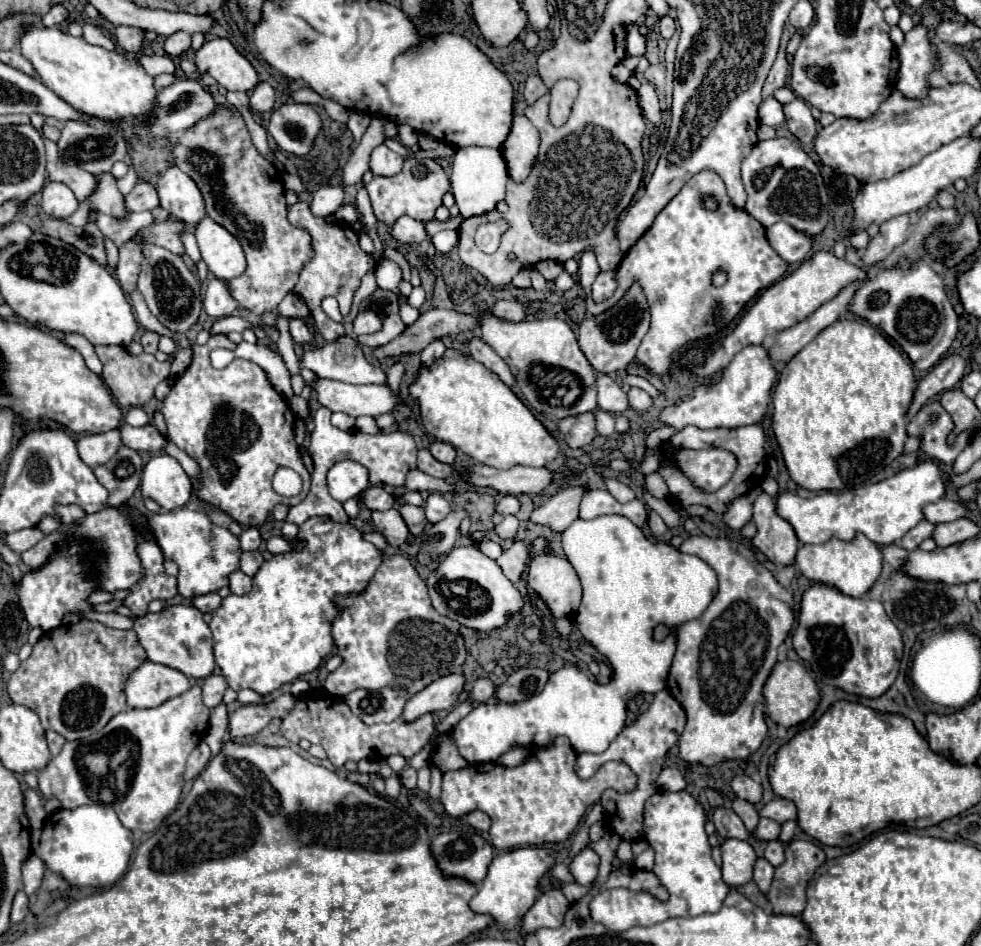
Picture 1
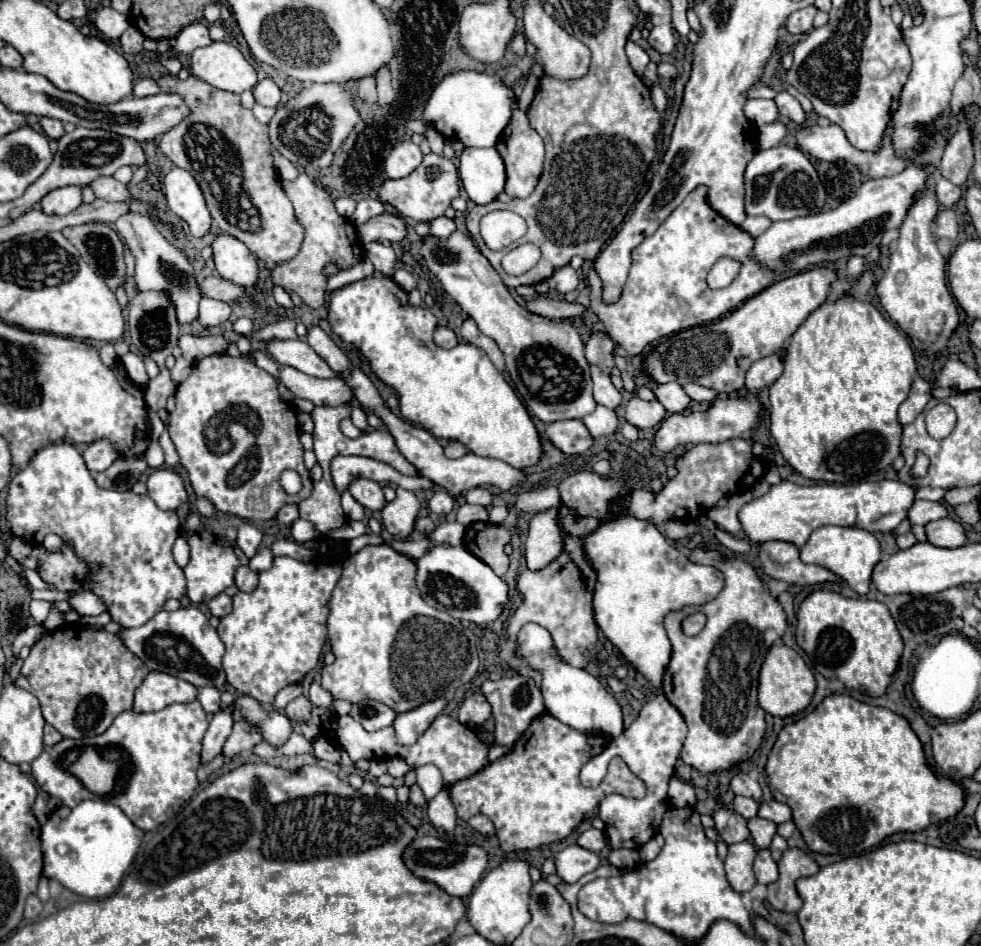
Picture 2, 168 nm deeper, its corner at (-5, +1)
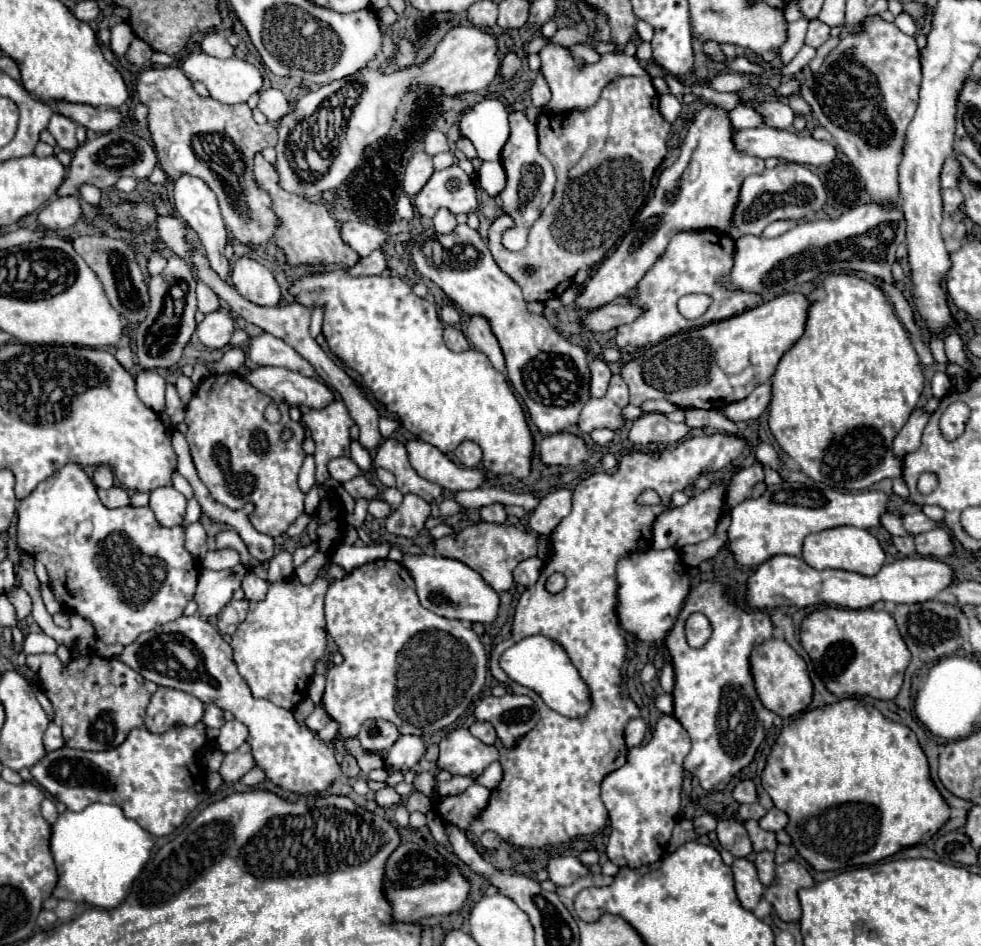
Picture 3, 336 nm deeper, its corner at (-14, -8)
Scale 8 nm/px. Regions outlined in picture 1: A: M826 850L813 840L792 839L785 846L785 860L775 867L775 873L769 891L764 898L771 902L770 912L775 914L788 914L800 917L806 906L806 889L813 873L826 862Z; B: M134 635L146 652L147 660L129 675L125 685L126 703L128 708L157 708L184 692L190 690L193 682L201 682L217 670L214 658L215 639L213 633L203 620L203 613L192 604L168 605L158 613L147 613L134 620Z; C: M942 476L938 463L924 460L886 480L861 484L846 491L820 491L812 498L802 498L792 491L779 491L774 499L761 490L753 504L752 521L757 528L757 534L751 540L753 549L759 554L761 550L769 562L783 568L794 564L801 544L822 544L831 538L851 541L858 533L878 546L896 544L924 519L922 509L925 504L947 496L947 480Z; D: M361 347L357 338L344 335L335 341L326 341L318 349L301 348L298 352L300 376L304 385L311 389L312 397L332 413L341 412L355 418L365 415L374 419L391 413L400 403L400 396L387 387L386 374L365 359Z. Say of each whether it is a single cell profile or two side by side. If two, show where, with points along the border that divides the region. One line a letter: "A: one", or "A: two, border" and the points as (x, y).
A: one
B: two, border (147, 660), (173, 667), (193, 681)
C: two, border (776, 499), (777, 513), (791, 526), (796, 538), (801, 543)
D: two, border (301, 370), (306, 367), (321, 378), (337, 379), (355, 384), (377, 383), (385, 385)

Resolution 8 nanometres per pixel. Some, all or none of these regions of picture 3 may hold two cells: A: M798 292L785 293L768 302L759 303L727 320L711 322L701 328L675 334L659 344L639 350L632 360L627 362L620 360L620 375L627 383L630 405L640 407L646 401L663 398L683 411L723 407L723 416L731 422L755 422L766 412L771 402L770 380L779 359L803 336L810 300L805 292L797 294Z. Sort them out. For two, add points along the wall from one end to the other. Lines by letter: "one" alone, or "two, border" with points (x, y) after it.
A: two, border (769, 383), (757, 385), (744, 398), (732, 401), (723, 407)

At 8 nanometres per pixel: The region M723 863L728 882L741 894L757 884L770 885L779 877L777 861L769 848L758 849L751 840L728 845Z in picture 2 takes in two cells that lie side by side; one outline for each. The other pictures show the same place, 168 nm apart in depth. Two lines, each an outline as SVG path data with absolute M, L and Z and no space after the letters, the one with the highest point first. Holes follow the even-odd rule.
M751 840L728 845L727 854L723 860L725 873L731 887L738 893L744 894L757 885L753 869L757 850Z
M769 848L757 850L753 869L757 884L767 886L774 883L779 877L777 861L772 858Z

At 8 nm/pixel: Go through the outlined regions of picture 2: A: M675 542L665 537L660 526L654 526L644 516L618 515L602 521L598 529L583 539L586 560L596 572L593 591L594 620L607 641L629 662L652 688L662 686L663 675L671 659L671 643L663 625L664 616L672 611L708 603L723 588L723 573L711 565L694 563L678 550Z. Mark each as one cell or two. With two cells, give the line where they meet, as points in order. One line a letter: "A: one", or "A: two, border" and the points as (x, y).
A: one

